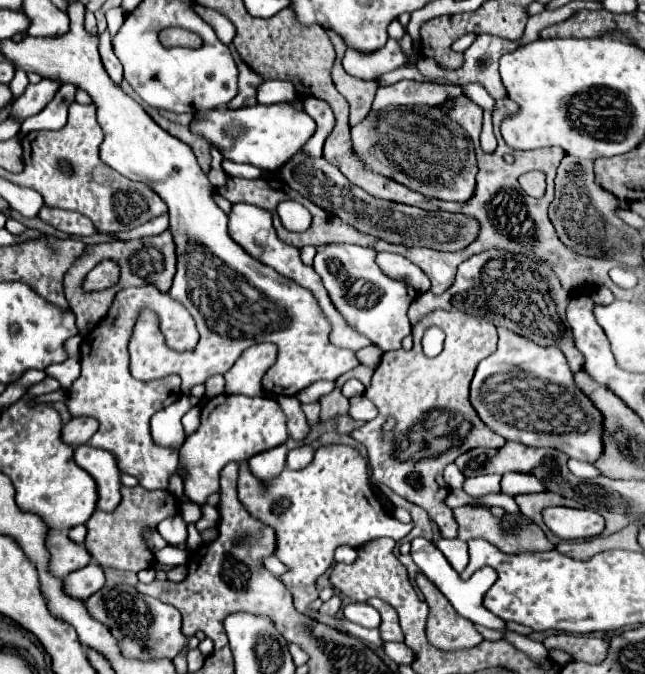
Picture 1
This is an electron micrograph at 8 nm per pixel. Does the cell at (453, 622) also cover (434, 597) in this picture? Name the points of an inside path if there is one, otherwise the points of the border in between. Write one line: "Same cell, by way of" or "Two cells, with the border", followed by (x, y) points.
Same cell, by way of (439, 612)

